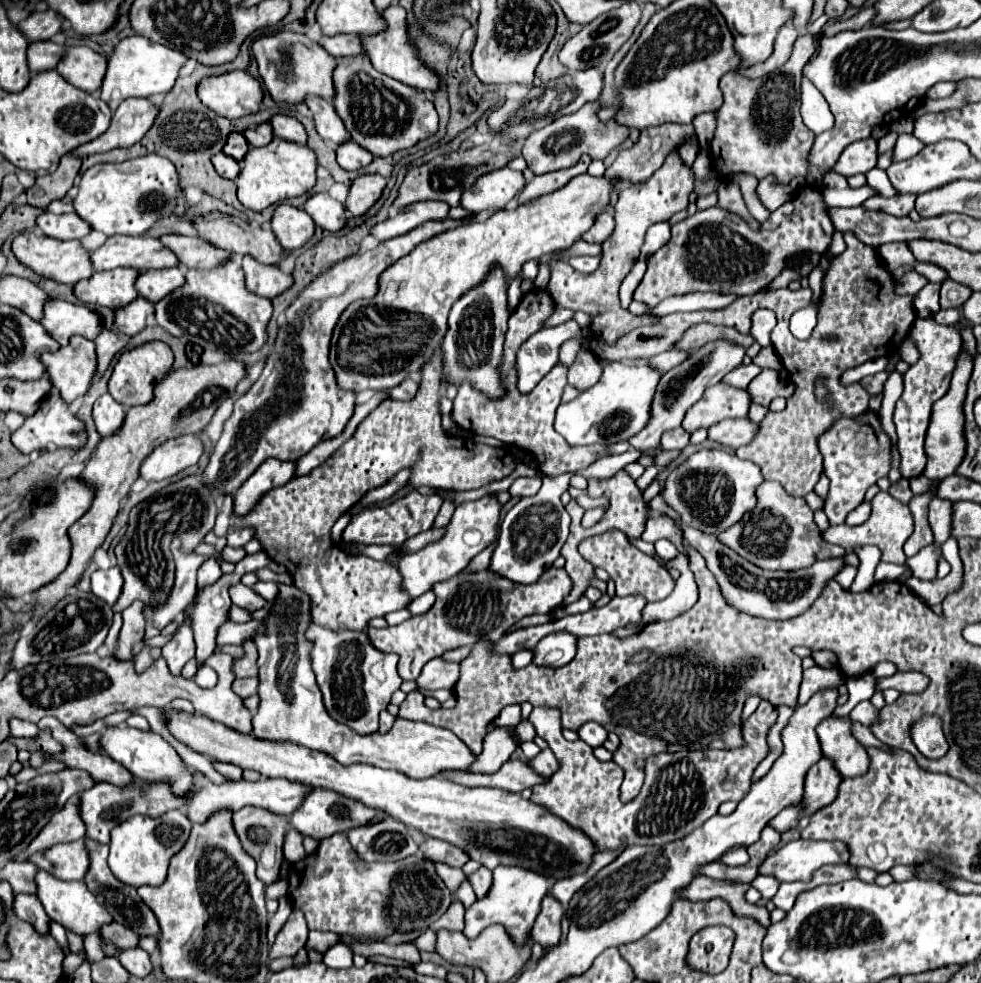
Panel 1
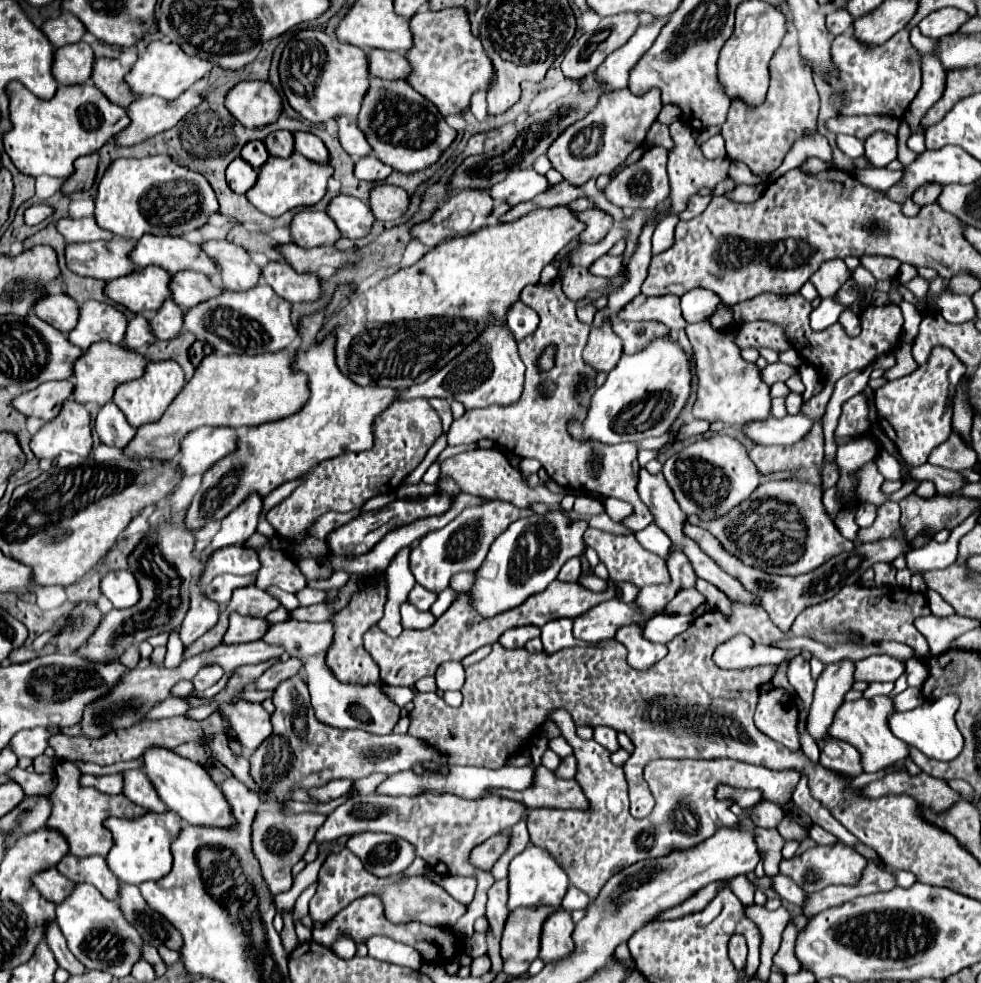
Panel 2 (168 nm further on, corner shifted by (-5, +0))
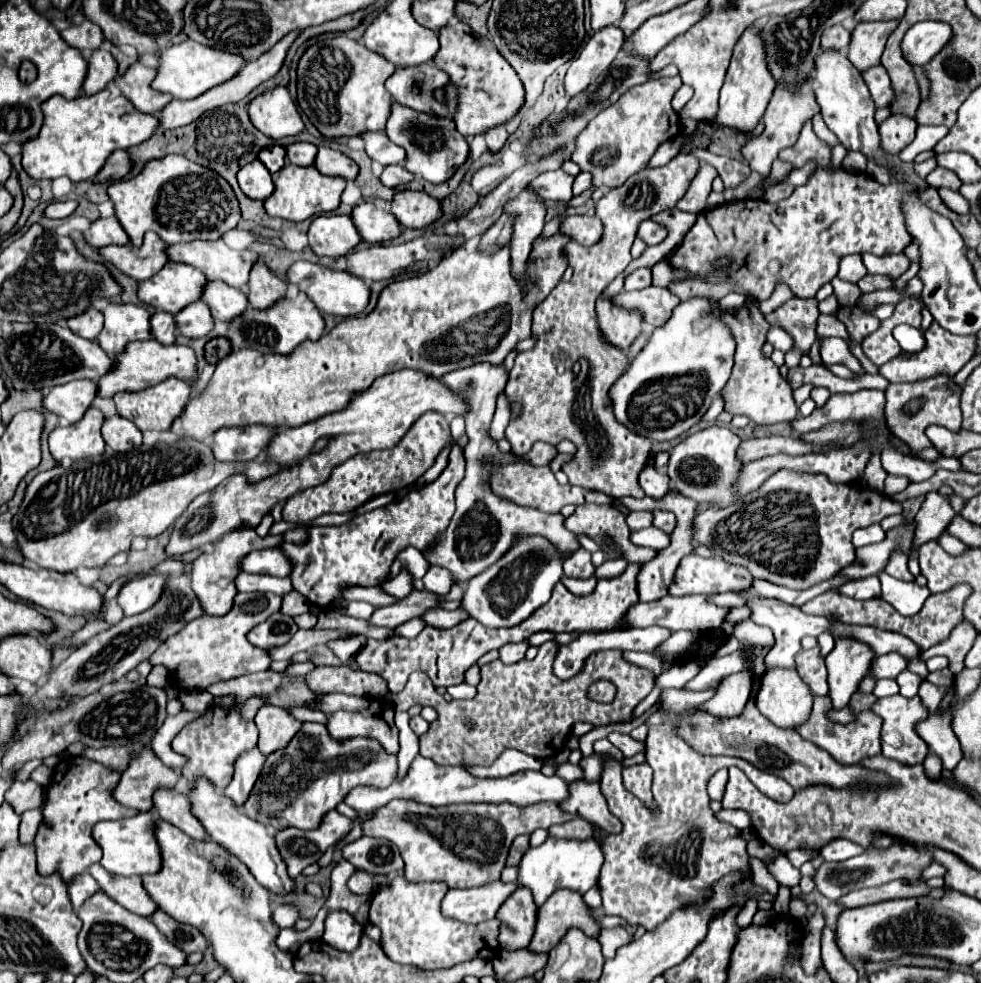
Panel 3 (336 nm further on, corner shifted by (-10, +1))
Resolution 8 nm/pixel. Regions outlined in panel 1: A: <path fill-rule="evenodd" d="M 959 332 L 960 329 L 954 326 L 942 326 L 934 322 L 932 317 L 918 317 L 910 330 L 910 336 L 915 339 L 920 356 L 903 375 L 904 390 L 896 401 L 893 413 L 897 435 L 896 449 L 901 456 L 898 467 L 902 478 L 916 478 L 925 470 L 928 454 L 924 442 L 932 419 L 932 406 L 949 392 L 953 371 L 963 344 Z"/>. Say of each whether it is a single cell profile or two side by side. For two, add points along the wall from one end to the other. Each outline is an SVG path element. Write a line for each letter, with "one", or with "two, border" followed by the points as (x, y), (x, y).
A: one

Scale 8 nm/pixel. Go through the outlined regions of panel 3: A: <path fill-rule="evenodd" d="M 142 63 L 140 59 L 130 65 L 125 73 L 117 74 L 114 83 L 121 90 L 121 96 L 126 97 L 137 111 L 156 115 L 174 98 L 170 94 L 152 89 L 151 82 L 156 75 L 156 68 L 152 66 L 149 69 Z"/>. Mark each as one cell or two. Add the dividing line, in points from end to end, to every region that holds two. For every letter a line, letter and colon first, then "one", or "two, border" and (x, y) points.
A: one

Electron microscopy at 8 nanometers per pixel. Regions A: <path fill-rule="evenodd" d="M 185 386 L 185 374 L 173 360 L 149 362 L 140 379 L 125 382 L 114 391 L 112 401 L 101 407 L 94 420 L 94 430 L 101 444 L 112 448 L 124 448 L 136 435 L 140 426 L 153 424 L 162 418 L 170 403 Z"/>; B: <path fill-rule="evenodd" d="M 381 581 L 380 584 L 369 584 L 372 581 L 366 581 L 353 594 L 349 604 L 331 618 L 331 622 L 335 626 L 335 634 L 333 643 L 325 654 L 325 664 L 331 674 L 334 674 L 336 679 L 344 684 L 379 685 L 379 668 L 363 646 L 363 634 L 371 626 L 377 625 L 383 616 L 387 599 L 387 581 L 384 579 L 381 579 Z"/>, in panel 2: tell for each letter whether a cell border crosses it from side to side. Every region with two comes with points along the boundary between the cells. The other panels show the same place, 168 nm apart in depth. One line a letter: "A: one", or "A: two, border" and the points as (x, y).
A: two, border (113, 400), (113, 403), (122, 412), (126, 420), (136, 429)
B: one

